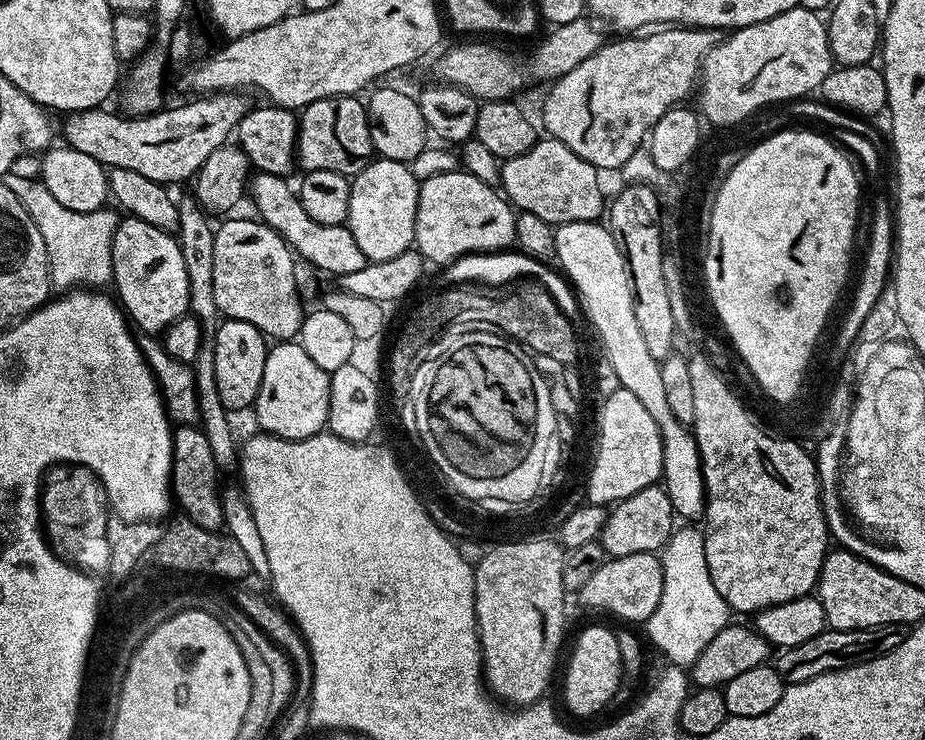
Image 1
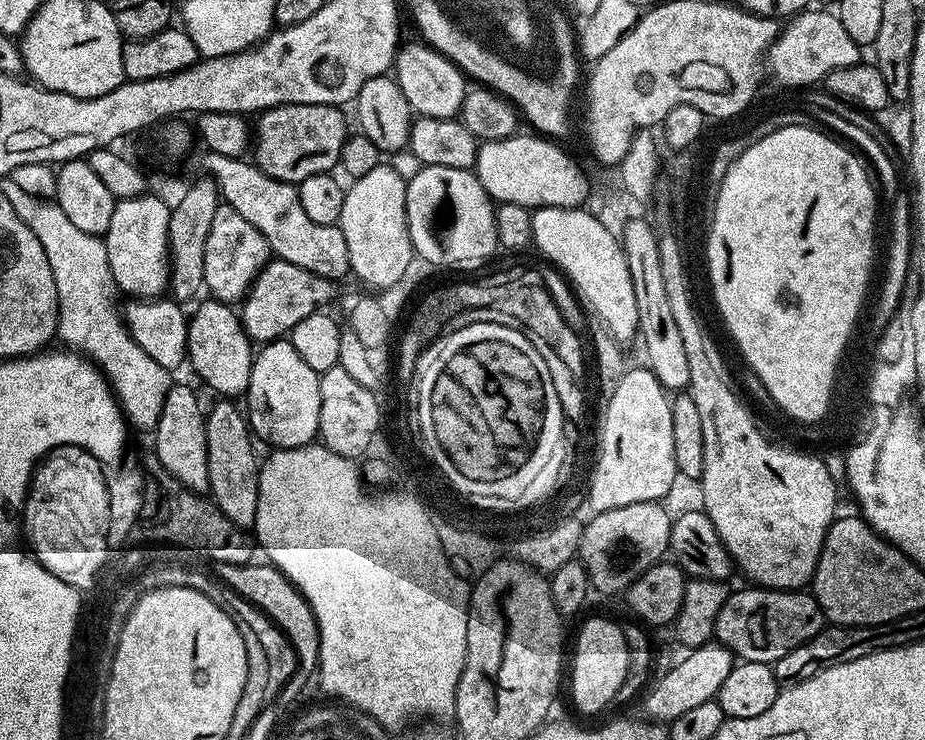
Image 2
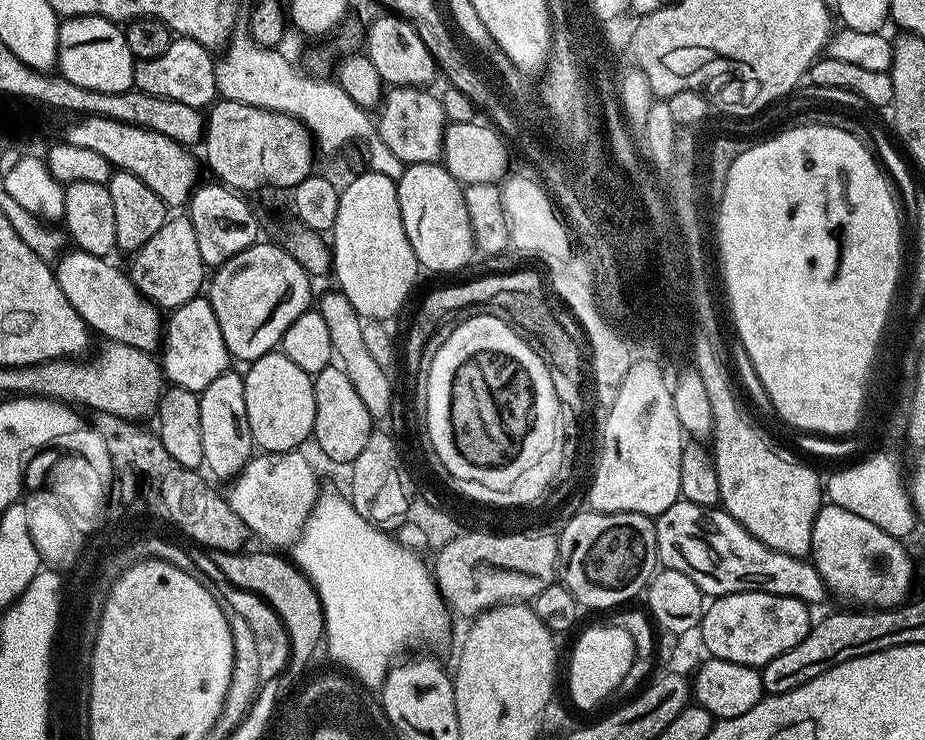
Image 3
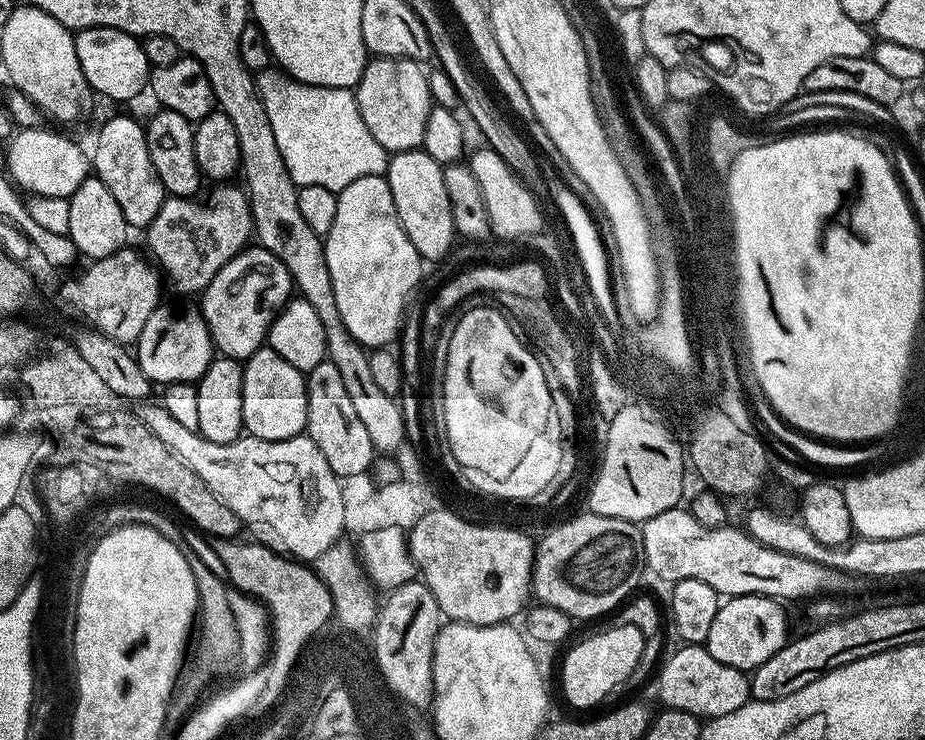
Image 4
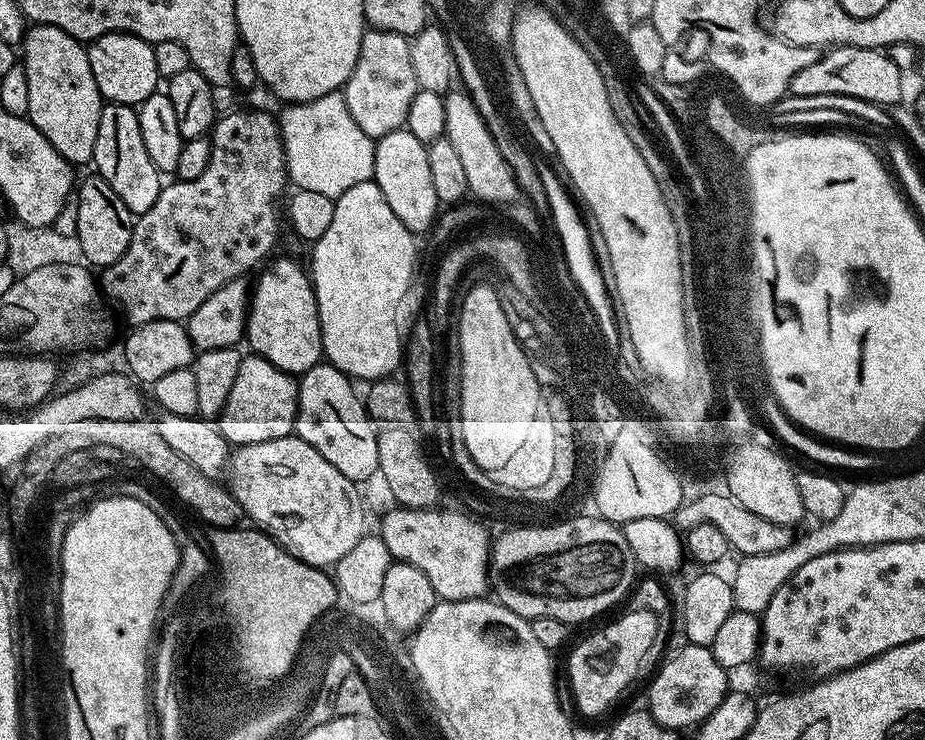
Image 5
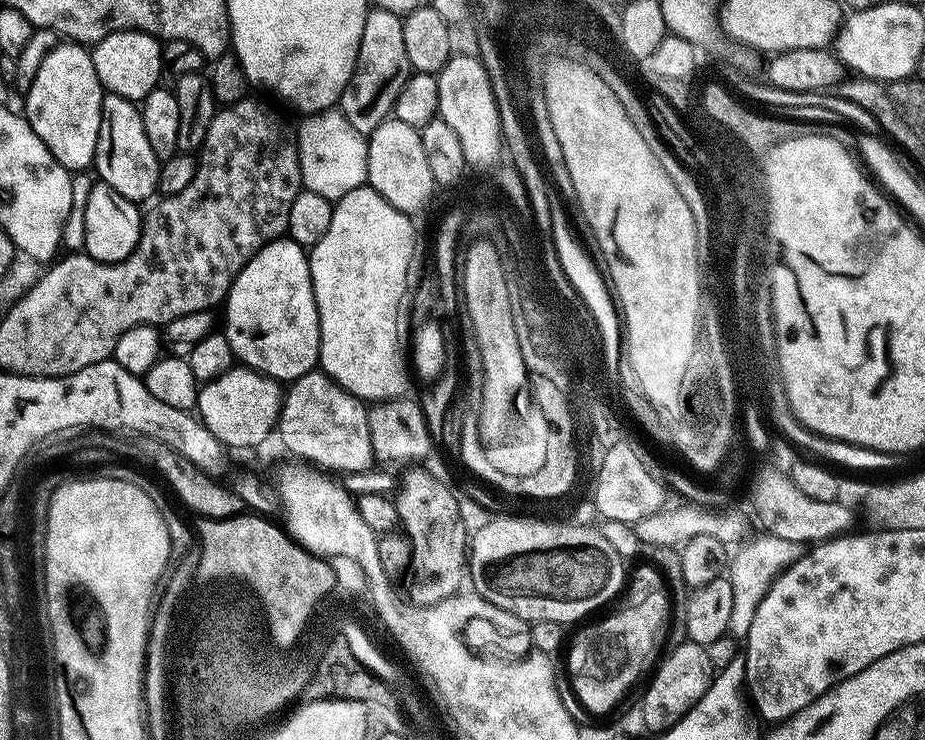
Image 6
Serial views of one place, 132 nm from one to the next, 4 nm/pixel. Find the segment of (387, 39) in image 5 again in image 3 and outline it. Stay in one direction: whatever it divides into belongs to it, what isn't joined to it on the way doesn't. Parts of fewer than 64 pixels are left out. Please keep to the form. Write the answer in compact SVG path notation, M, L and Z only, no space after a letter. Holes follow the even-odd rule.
M392 86L385 91L379 105L378 113L374 120L375 131L379 132L382 142L386 142L387 148L392 151L394 158L398 158L403 164L435 164L444 155L444 107L440 96L428 93L427 87L411 88L410 86Z

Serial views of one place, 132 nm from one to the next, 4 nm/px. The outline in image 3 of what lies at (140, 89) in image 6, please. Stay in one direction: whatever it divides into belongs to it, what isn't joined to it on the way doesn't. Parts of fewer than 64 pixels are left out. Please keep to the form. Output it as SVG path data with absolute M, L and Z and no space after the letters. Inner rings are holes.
M69 16L61 23L56 47L59 75L65 76L74 86L99 92L127 92L133 87L136 65L126 46L124 28L115 20L101 16Z

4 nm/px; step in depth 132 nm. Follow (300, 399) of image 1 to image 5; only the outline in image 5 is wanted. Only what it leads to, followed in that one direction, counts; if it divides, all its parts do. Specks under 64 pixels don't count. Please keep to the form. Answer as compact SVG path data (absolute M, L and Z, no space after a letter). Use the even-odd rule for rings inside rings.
M245 355L238 366L238 378L234 378L234 386L230 386L230 398L226 398L226 406L218 417L220 432L232 446L270 442L293 435L299 389L293 373L283 372L261 356Z

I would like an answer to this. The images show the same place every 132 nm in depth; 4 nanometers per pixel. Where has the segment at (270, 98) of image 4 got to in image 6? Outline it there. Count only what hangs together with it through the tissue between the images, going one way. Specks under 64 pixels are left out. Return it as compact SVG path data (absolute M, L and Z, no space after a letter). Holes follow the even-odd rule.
M338 110L317 112L309 115L308 120L298 128L300 142L300 178L303 187L314 194L322 194L322 198L338 201L350 190L365 187L368 178L368 141Z

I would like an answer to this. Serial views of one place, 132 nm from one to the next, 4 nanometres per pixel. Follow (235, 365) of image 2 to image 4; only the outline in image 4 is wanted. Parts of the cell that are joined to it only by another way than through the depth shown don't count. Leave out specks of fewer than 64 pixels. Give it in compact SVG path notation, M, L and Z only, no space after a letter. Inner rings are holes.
M161 303L154 314L150 314L146 326L142 326L142 334L134 345L134 355L142 374L146 374L153 385L190 384L199 381L214 358L212 339L204 321L204 313L195 303Z

